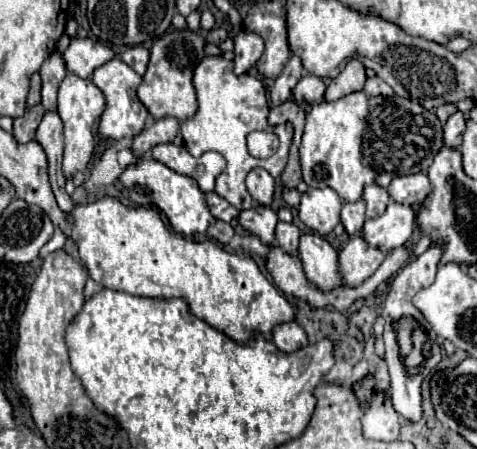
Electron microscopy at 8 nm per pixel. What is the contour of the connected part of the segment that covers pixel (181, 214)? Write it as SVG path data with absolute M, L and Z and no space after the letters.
M142 159L138 165L130 165L118 177L120 189L130 189L130 201L144 207L158 207L170 221L172 229L180 235L196 235L206 233L206 229L214 223L212 213L208 211L204 193L198 189L198 183L192 177L180 175L166 165L154 159Z

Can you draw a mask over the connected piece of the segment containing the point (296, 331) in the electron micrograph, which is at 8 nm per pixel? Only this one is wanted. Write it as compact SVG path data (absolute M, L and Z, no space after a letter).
M296 321L276 325L272 329L272 341L284 353L294 353L296 349L300 349L300 347L304 347L308 343L306 341L306 331Z

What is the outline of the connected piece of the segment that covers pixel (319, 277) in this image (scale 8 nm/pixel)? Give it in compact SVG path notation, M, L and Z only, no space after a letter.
M306 233L300 237L300 259L304 263L304 273L318 291L334 291L342 285L342 275L338 269L338 253L326 239L316 233Z

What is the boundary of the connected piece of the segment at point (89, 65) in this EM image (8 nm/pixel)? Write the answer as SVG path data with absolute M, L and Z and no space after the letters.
M74 37L70 41L70 47L64 51L66 69L84 79L90 77L94 73L94 69L98 69L100 65L108 63L114 57L116 57L116 53L110 47L106 47L94 39L78 39L78 37Z

